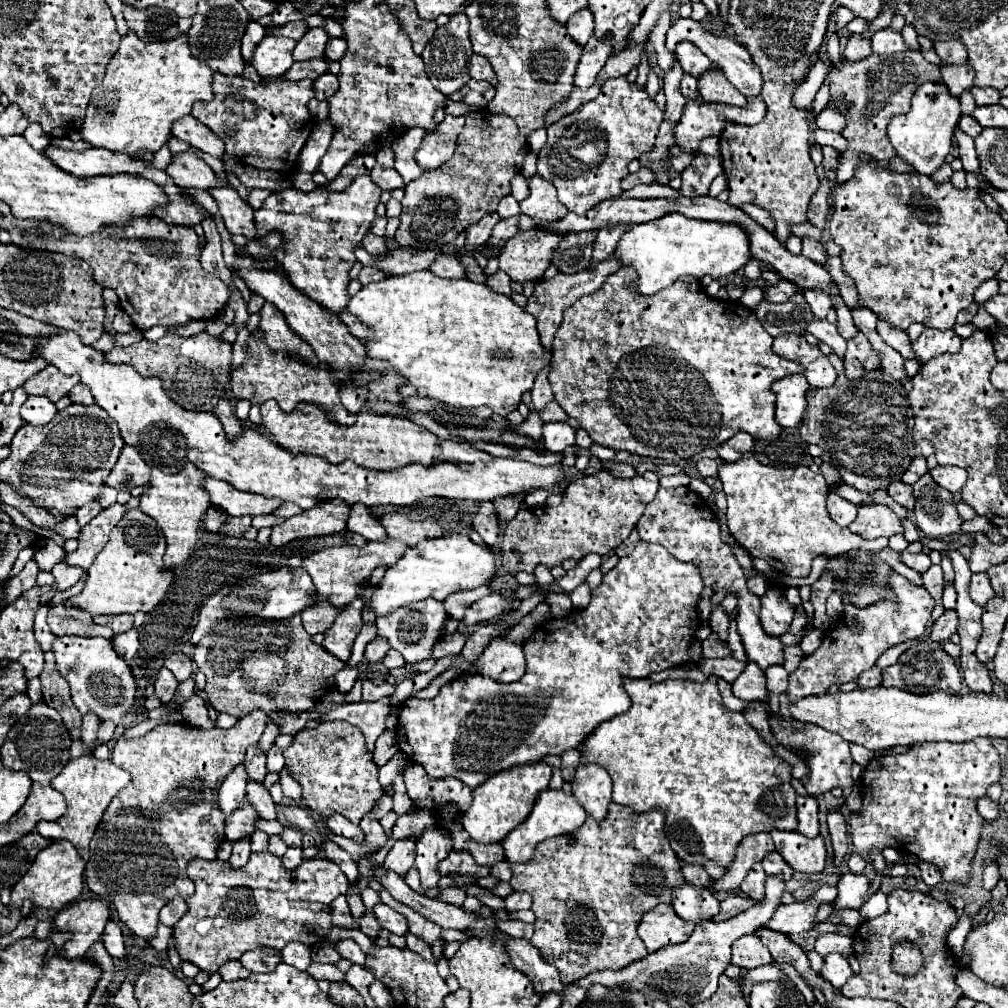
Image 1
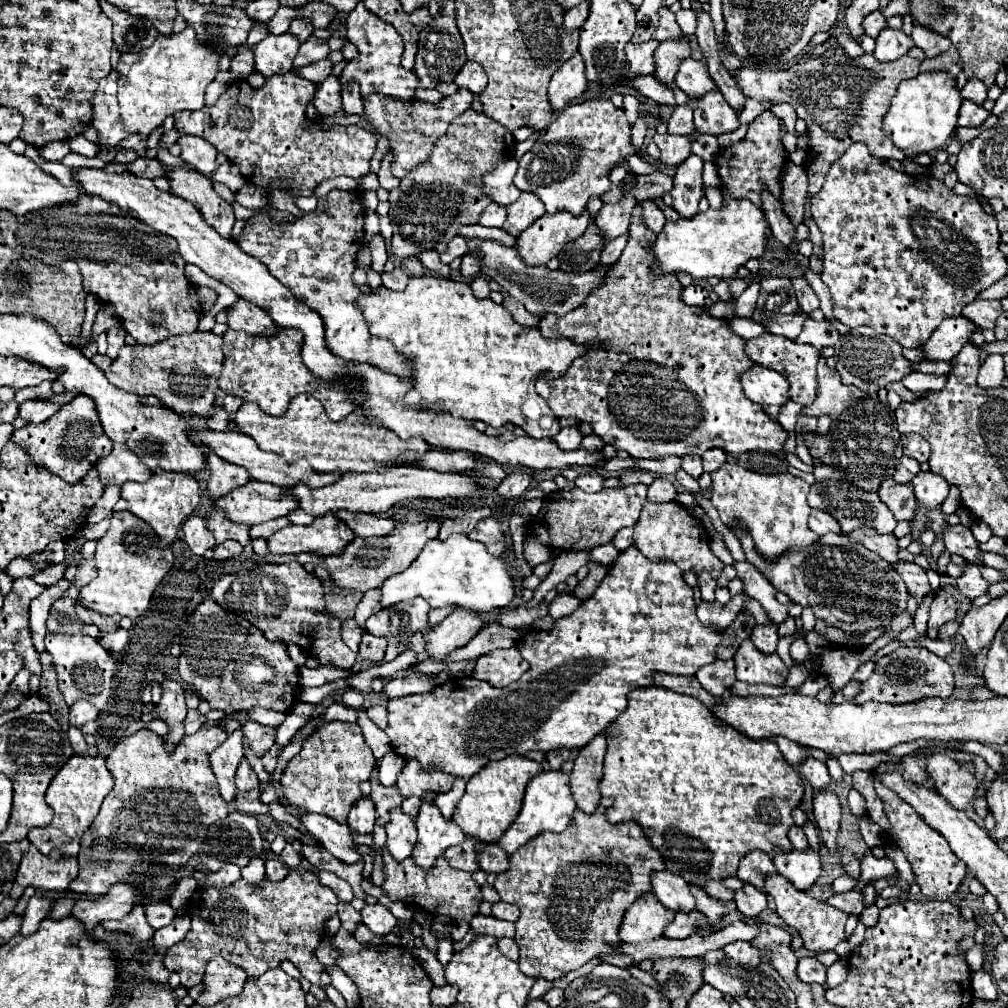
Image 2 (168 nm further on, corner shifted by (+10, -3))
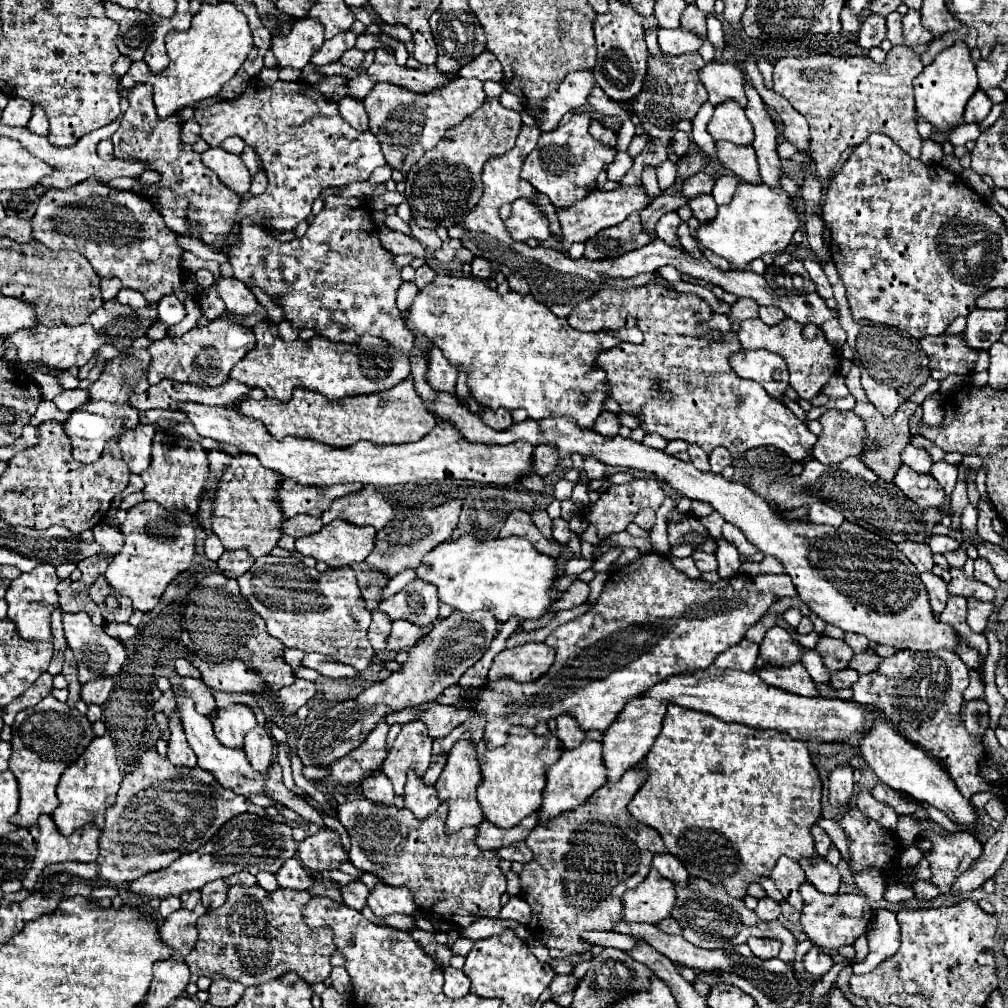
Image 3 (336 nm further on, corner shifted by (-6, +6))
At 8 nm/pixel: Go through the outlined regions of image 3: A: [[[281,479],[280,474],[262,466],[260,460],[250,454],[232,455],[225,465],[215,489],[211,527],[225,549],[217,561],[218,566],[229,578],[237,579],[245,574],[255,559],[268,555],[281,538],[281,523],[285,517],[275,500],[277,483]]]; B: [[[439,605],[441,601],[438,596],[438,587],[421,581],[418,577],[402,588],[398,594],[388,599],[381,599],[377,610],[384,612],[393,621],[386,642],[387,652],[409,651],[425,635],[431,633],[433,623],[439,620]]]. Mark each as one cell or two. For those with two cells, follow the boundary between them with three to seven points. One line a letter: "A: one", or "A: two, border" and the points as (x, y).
A: two, border (225, 550), (243, 548), (254, 559)
B: two, border (393, 621), (405, 619), (421, 627), (429, 624), (432, 625)

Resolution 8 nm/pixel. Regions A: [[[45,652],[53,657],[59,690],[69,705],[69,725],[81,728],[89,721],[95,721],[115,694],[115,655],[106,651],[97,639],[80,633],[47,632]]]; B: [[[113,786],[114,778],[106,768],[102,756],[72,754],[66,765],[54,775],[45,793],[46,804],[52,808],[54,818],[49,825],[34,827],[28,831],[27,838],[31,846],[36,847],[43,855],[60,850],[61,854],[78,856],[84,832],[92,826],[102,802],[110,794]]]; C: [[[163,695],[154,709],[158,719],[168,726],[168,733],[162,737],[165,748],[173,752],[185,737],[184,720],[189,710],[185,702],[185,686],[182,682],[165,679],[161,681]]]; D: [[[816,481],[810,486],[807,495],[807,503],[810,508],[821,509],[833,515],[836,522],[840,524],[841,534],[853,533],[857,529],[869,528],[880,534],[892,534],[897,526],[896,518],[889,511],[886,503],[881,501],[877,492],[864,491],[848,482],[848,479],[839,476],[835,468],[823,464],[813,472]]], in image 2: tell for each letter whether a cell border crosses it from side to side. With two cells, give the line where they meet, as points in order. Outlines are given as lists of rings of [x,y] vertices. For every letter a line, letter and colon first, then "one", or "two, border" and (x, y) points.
A: two, border (69, 706), (74, 701), (82, 699), (91, 702), (99, 710)
B: one
C: one
D: one

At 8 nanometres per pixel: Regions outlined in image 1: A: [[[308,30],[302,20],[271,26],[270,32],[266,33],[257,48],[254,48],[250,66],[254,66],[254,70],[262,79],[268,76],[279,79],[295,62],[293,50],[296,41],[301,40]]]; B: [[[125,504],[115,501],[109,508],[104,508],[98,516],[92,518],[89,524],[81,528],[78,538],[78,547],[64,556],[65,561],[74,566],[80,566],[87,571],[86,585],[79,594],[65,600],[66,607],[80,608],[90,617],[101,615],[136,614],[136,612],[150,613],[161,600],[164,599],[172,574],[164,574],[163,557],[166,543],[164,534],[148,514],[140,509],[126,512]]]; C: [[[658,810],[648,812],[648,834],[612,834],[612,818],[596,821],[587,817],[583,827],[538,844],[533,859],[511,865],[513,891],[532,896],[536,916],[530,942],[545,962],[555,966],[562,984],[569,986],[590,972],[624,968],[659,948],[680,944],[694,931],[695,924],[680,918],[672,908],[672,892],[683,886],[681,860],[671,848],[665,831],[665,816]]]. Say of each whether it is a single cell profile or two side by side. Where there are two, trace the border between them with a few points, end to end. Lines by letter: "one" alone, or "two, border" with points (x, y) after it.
A: two, border (268, 33), (281, 35), (295, 41)
B: two, border (127, 513), (111, 529), (105, 545), (95, 556), (87, 570)
C: two, border (670, 905), (658, 903), (641, 919), (636, 928), (638, 937), (649, 952)

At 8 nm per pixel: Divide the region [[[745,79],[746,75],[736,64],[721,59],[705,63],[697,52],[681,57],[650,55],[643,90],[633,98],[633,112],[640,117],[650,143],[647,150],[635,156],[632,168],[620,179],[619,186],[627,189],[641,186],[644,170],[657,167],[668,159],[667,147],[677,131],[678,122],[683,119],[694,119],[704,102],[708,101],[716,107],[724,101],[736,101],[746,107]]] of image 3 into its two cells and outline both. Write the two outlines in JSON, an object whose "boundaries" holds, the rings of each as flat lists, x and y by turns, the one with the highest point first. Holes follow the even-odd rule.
{"boundaries":[[[697,52,681,57,650,55,643,90,633,98,633,112,640,117,644,133,649,137,650,143,647,150,635,156,632,168,619,181,620,187,632,189,641,186,644,170,657,167,668,159,667,147,677,131,678,122,683,119,694,119,702,104,707,102,707,91,699,77,699,70,704,66,705,60]],[[714,59,701,67,699,77,707,91,707,101,712,106,716,107,724,101,736,101,746,107,746,75,736,64]]]}

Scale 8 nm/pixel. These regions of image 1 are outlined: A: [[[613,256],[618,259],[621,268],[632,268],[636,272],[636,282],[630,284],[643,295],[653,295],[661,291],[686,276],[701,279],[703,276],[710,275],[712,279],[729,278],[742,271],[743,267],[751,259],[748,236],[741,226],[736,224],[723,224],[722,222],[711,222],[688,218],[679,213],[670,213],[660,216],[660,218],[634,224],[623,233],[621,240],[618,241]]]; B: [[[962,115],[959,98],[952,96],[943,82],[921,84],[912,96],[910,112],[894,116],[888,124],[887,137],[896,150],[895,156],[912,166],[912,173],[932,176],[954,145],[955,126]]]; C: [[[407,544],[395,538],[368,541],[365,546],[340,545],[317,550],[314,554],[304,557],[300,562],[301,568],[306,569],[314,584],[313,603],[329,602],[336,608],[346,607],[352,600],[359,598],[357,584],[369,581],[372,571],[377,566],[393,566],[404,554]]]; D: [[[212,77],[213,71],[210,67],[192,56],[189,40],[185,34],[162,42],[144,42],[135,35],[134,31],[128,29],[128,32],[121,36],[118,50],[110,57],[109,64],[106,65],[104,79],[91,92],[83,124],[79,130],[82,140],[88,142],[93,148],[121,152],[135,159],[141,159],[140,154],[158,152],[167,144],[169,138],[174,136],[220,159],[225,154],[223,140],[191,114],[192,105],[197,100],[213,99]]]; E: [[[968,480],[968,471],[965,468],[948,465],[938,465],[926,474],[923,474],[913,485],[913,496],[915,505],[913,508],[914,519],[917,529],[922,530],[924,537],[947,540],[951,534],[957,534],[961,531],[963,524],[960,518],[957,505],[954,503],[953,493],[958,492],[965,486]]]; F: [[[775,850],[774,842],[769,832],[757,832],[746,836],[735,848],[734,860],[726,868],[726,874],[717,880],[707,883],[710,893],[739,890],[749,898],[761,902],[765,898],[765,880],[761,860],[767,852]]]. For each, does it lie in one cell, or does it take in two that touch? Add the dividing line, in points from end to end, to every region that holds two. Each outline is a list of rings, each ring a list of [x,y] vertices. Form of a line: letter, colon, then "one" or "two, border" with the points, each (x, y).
A: one
B: one
C: one
D: two, border (190, 114), (183, 115), (171, 125), (171, 135)
E: two, border (929, 471), (930, 475), (940, 485), (952, 493)
F: two, border (760, 863), (755, 862), (752, 865), (739, 884), (739, 887)

